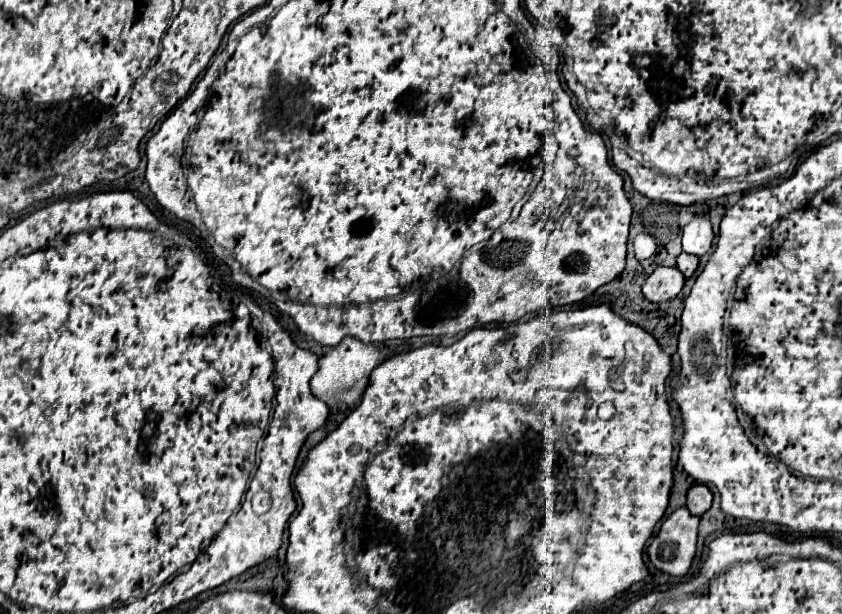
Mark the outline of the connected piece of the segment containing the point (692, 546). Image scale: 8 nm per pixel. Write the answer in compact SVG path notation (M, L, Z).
M686 506L674 510L648 542L650 562L670 576L684 576L696 554L698 522L700 518L692 516Z

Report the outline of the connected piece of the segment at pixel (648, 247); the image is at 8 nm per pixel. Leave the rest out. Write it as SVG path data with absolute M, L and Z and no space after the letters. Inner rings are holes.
M638 234L638 236L634 238L634 254L636 254L638 260L650 258L650 256L654 254L654 250L656 250L656 244L654 244L652 236L648 236L648 234Z

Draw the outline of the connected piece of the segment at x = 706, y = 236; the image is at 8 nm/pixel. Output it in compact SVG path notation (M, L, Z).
M694 218L690 224L684 226L684 234L682 234L684 252L694 256L704 256L706 252L712 250L712 240L714 234L708 218Z

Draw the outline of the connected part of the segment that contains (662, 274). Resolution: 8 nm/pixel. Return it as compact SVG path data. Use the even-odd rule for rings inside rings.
M656 268L642 286L644 296L650 302L664 302L672 300L684 286L684 276L678 268Z

